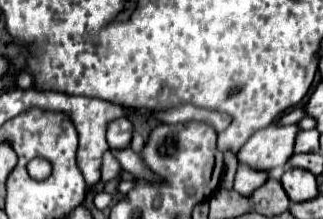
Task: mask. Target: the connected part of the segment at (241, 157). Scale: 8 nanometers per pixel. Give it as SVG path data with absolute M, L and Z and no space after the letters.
M269 125L261 131L257 131L249 141L239 149L237 161L241 165L247 165L255 171L273 171L287 165L289 155L293 153L293 139L297 135L295 125L277 127Z

